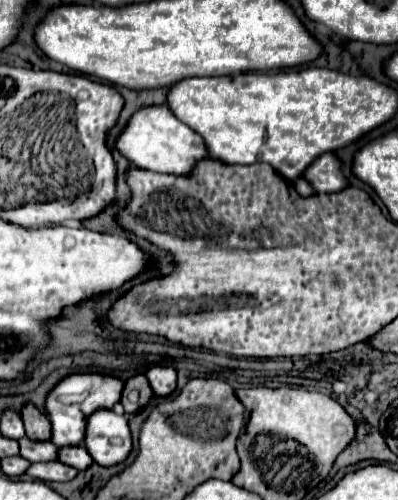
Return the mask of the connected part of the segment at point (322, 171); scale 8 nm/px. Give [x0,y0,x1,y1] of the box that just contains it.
[302,153,346,193]

